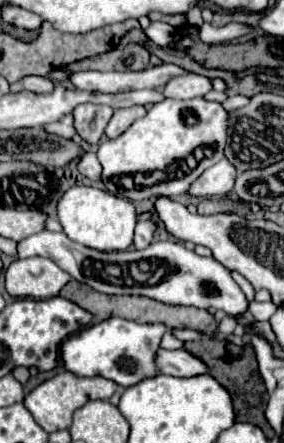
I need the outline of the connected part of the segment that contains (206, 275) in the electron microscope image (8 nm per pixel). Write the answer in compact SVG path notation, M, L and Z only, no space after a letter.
M41 231L39 235L29 235L17 243L17 257L27 259L33 255L47 257L55 261L63 271L67 271L79 283L93 287L107 295L143 295L161 303L197 307L197 309L223 309L229 315L247 311L247 299L239 285L231 279L229 269L217 263L213 257L199 257L195 251L183 247L177 241L157 241L145 251L127 249L103 253L81 243L67 239L63 233Z

